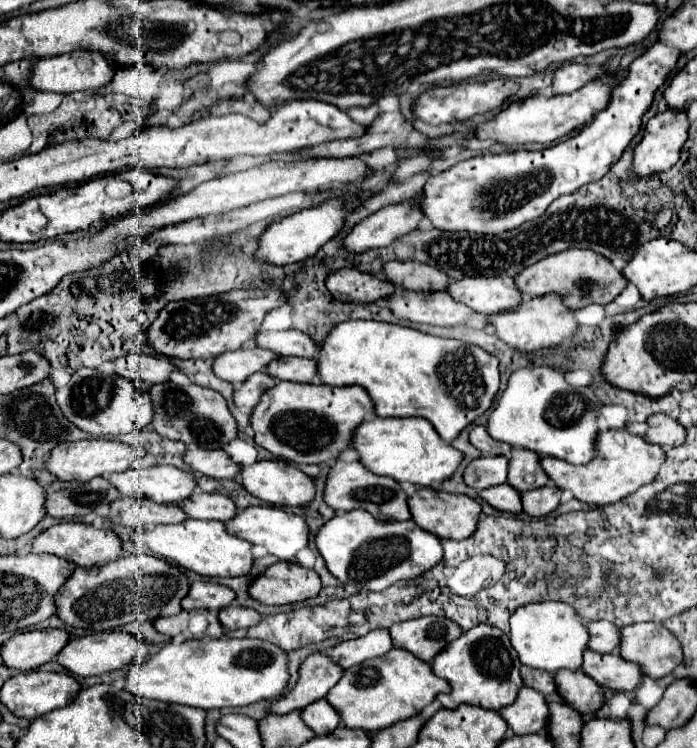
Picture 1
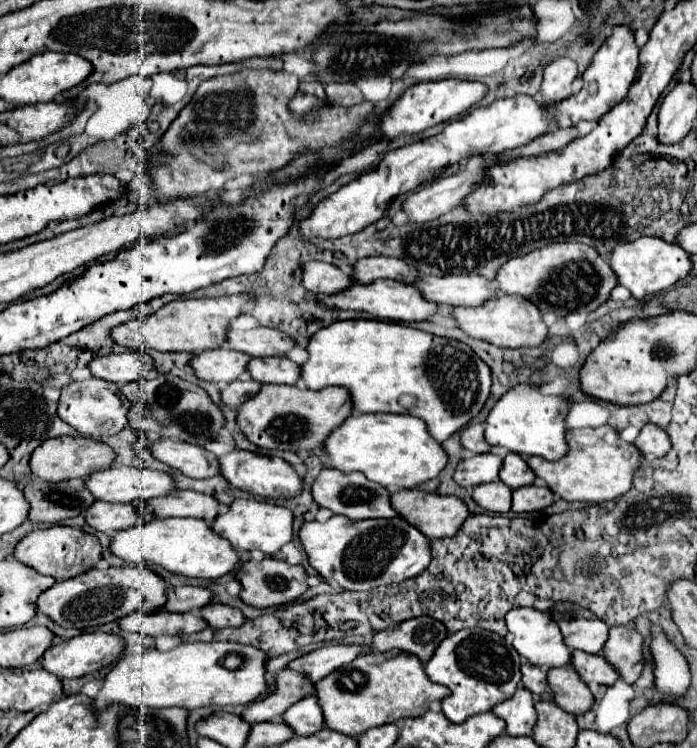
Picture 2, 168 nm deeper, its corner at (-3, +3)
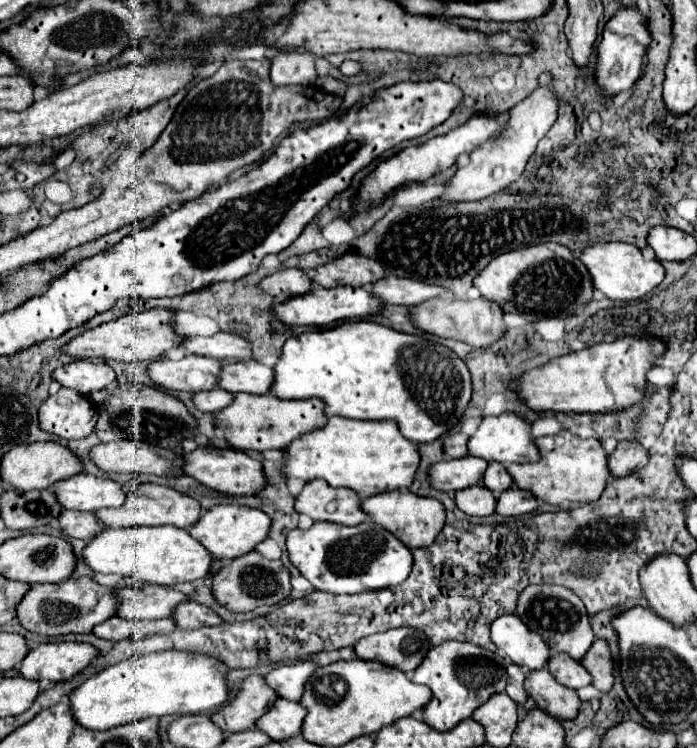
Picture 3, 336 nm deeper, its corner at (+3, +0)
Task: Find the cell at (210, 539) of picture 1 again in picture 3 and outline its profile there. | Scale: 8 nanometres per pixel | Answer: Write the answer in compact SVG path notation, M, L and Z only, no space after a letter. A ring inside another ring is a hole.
M136 526L102 530L82 550L82 560L100 574L120 574L134 580L172 586L204 578L210 570L210 554L186 530L174 526Z

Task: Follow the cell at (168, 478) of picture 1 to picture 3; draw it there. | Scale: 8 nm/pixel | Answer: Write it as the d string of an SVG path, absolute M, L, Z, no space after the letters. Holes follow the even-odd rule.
M76 474L52 486L58 504L66 510L92 512L98 508L118 508L124 502L124 490L110 478Z

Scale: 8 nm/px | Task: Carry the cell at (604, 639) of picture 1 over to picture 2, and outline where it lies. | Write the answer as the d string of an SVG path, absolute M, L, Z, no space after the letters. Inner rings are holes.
M560 603L552 611L552 619L558 623L564 641L570 649L580 649L586 653L602 653L608 641L608 625L600 621L590 609Z

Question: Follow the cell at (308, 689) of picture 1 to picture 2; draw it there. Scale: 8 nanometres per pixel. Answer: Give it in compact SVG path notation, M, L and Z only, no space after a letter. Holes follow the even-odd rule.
M284 669L276 675L276 691L272 691L262 701L248 705L242 713L242 719L252 725L260 721L278 721L278 717L282 717L288 707L312 693L316 693L316 687L310 677L292 669Z

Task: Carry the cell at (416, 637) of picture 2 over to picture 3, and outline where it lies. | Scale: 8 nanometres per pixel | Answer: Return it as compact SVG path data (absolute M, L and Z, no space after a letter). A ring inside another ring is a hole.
M396 628L362 638L354 650L362 660L378 660L402 670L404 674L410 674L418 668L418 664L422 664L430 644L426 634L418 632L416 628Z

